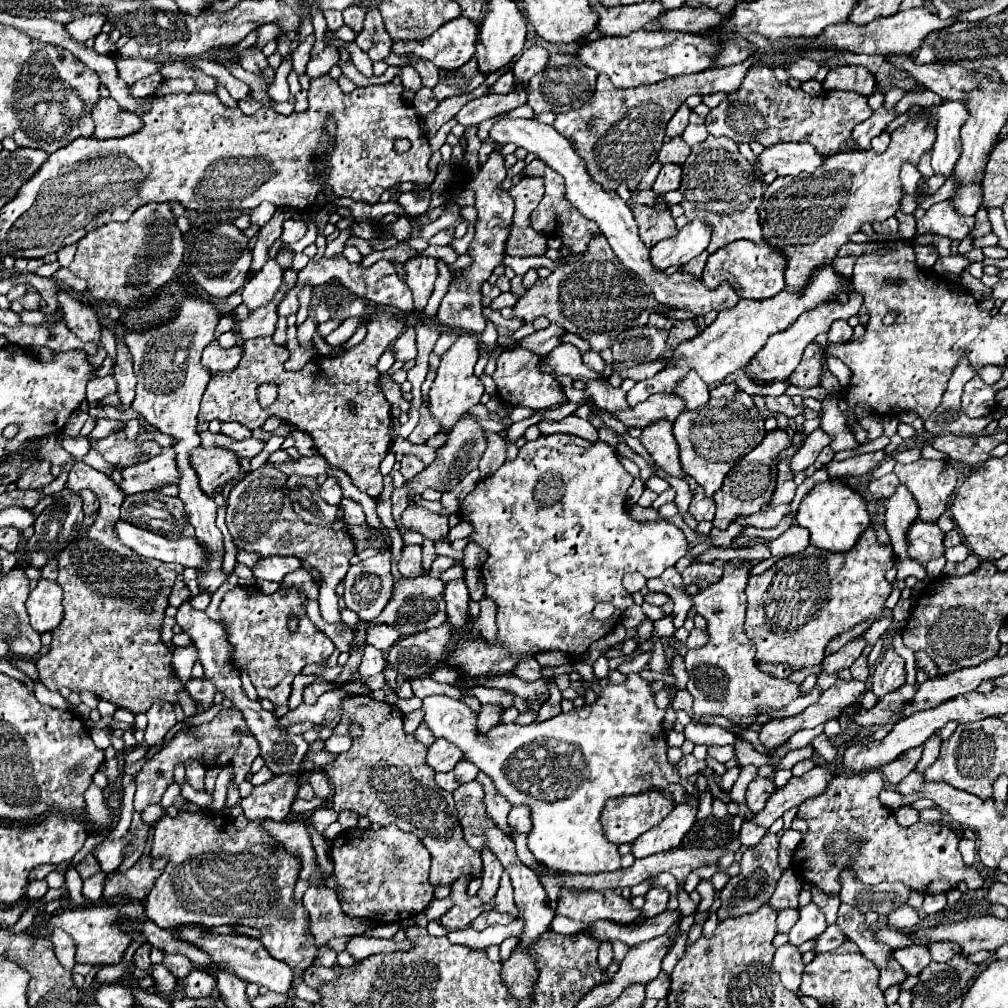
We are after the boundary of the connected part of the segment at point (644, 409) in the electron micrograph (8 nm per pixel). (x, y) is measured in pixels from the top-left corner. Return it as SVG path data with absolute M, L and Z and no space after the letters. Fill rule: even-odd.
M672 393L672 395L652 395L652 399L646 399L636 407L628 407L612 415L626 427L644 429L648 423L658 419L674 421L682 411L684 411L684 401L676 393Z

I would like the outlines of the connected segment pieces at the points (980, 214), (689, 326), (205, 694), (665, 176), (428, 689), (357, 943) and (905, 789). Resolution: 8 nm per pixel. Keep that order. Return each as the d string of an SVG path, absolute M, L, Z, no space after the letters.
M980 207L974 217L976 217L976 227L972 227L970 235L972 235L972 237L984 237L984 235L988 235L992 229L990 229L990 221L988 221L986 209Z
M650 315L648 325L656 325L668 331L667 343L672 349L675 349L685 340L691 340L698 335L698 327L693 320L675 320L664 315Z
M206 677L204 679L190 679L186 683L186 689L188 689L190 697L196 701L198 713L212 707L212 701L214 701L214 695L216 695L216 685L212 681L208 681Z
M662 165L658 179L654 181L652 189L658 195L664 195L668 191L674 191L680 187L680 179L682 179L682 167L680 165Z
M430 677L414 679L410 683L412 683L412 689L414 689L416 697L420 697L420 699L430 697L430 695L448 695L448 697L456 697L456 699L462 699L464 697L464 691L456 689L454 685L442 685L442 683L432 681Z
M354 935L352 941L348 943L346 951L356 959L366 959L368 955L374 955L374 953L384 953L384 951L400 951L400 949L410 949L412 947L412 941L386 941L386 939L368 939L368 937L362 937L362 935Z
M912 771L908 777L904 777L904 781L898 783L896 791L902 793L902 795L906 795L906 793L912 793L912 791L918 791L920 785L922 785L922 777L916 771Z

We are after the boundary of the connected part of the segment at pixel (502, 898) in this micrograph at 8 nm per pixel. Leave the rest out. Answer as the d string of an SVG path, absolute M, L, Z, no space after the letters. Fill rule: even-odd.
M508 873L502 875L500 889L498 889L496 897L494 897L492 909L502 911L502 913L508 913L508 915L512 915L514 919L518 917L518 907L516 907L516 903L514 903L514 895L512 895L512 885L510 885L510 879L508 879Z

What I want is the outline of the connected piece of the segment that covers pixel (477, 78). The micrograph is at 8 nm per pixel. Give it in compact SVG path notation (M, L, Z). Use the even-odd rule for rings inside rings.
M472 57L466 65L462 65L456 71L440 71L440 81L438 85L432 89L434 97L436 95L444 95L444 97L436 97L438 101L452 97L452 95L460 95L460 93L470 93L476 87L480 87L484 83L486 75L480 75L476 57Z

